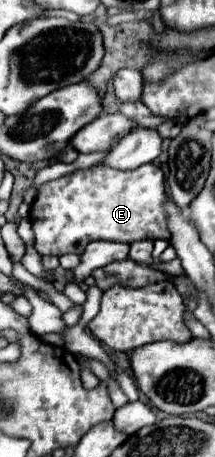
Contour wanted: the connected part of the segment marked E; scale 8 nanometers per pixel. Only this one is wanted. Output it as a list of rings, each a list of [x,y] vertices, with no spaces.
[[[143,164],[137,170],[113,170],[109,166],[93,166],[87,170],[73,172],[69,176],[63,176],[59,180],[51,180],[39,186],[37,198],[31,204],[31,224],[35,234],[35,250],[45,256],[63,256],[63,254],[81,254],[85,246],[93,240],[113,240],[113,242],[125,242],[125,240],[143,240],[143,238],[165,238],[169,240],[169,228],[165,214],[161,206],[165,204],[165,178],[161,168],[155,164]]]

